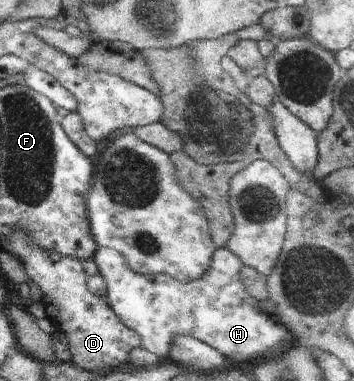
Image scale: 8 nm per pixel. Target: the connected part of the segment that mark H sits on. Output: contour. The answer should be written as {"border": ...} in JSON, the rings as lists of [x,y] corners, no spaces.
{"border":[[[98,246],[92,259],[97,264],[99,274],[105,280],[107,286],[105,299],[109,306],[127,328],[137,332],[141,338],[141,347],[152,352],[159,360],[169,358],[169,346],[173,344],[173,336],[183,336],[183,334],[209,344],[211,348],[215,348],[223,356],[227,356],[235,362],[257,362],[261,358],[269,358],[271,354],[279,352],[283,342],[289,342],[289,334],[285,332],[285,328],[281,328],[281,324],[277,324],[267,314],[263,314],[255,306],[255,300],[249,296],[249,292],[245,292],[245,288],[241,284],[241,276],[239,276],[244,266],[241,260],[226,246],[216,248],[207,274],[197,280],[191,280],[191,282],[181,282],[175,276],[166,273],[141,274],[141,272],[133,272],[129,268],[125,270],[121,256],[117,256],[117,252],[113,252],[113,248]]]}

